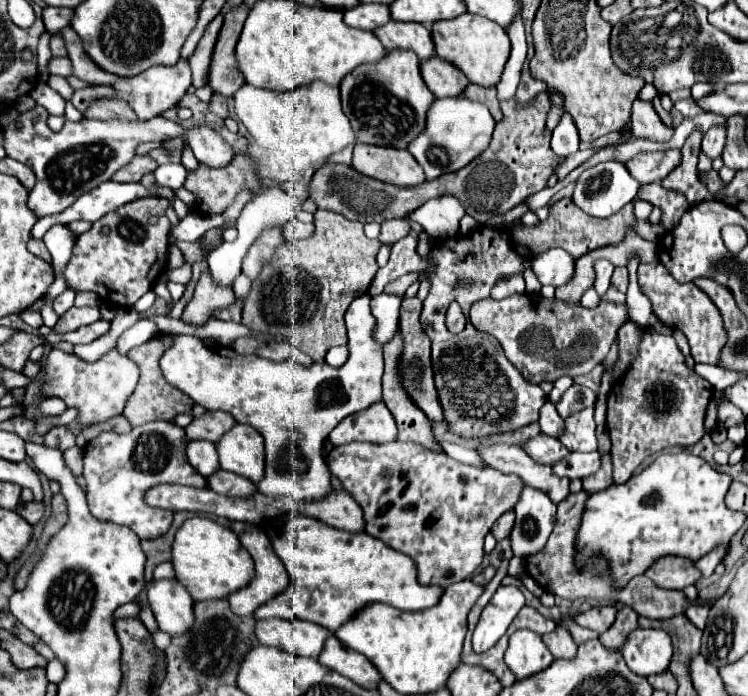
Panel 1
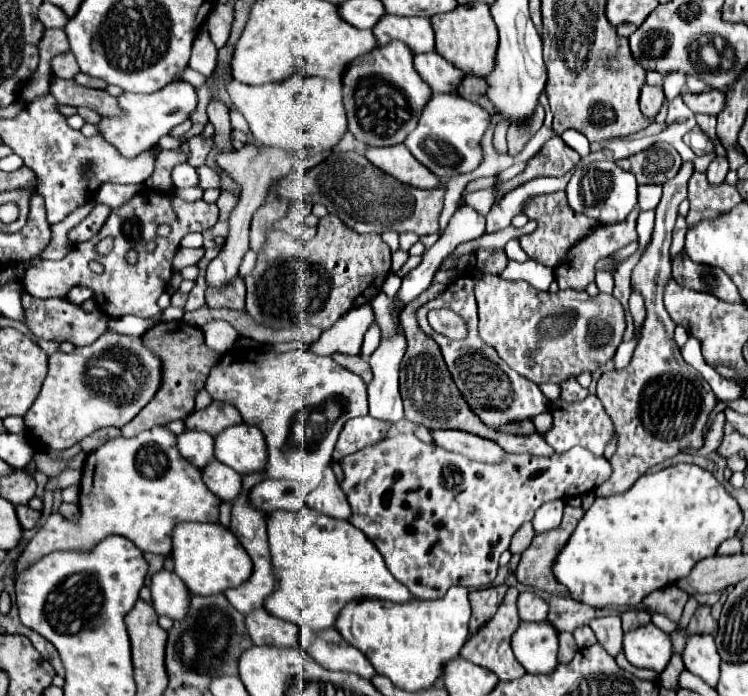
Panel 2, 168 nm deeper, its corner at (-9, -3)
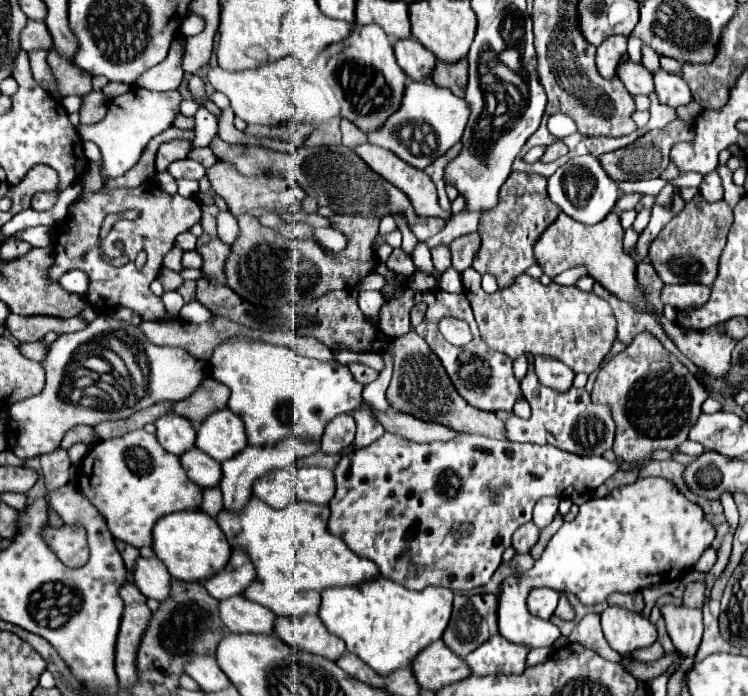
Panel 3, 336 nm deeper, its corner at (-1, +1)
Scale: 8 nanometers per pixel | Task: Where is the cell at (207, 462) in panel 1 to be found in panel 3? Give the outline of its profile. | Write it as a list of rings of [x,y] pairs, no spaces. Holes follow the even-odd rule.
[[[172,412],[166,416],[160,416],[156,420],[156,436],[162,448],[170,454],[182,456],[184,452],[192,450],[196,446],[196,428],[190,424],[190,420],[182,416],[174,416]]]

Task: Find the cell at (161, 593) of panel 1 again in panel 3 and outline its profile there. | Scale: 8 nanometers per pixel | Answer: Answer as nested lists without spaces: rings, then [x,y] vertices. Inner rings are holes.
[[[138,558],[134,570],[134,584],[146,598],[166,600],[172,588],[172,576],[158,558]]]

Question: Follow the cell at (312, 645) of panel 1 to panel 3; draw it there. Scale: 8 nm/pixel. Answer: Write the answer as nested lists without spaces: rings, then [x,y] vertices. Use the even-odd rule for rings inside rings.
[[[234,596],[230,600],[220,602],[220,616],[222,622],[230,628],[234,634],[274,634],[274,622],[276,616],[264,606],[258,606],[256,602]]]

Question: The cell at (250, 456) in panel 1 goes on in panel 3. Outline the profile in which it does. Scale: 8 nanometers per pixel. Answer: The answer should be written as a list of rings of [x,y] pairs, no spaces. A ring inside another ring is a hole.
[[[228,408],[210,414],[198,428],[196,446],[218,462],[230,460],[248,446],[242,420]]]

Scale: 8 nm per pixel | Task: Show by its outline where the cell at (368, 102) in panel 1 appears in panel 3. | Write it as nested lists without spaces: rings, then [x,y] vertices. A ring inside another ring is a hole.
[[[354,24],[354,30],[346,38],[346,42],[334,44],[322,56],[324,56],[324,64],[317,65],[318,58],[316,58],[312,66],[304,68],[314,70],[324,80],[328,80],[328,84],[332,84],[334,96],[342,106],[340,116],[350,120],[362,132],[366,134],[376,132],[402,106],[406,74],[396,62],[394,44],[386,36],[386,32],[376,24],[370,24],[368,28]]]

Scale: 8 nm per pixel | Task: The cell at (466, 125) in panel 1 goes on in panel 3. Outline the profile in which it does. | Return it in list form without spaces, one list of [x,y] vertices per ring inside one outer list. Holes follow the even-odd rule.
[[[408,80],[402,98],[402,108],[394,116],[390,116],[390,120],[386,120],[386,124],[378,132],[370,134],[368,140],[370,144],[392,150],[410,166],[424,170],[436,158],[444,156],[454,144],[460,142],[468,118],[470,104],[466,104],[464,98],[458,98],[448,88],[440,88],[436,84]]]

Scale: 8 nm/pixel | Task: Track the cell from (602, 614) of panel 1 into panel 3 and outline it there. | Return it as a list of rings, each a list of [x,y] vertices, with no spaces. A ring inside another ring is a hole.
[[[586,614],[578,622],[578,626],[572,630],[572,634],[568,638],[570,638],[570,642],[578,642],[584,648],[594,650],[596,654],[600,654],[602,658],[606,658],[606,660],[610,660],[614,664],[622,664],[622,660],[624,660],[618,652],[614,652],[606,644],[606,638],[604,638],[602,628],[600,628],[600,614]]]

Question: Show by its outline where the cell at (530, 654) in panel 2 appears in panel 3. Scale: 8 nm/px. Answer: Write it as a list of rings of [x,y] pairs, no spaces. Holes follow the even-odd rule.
[[[662,476],[638,478],[634,484],[616,488],[602,498],[590,498],[580,506],[578,516],[572,522],[564,522],[562,528],[552,536],[544,554],[530,572],[526,572],[524,576],[506,578],[502,582],[500,602],[498,602],[500,634],[508,642],[522,644],[528,650],[544,648],[544,646],[550,648],[556,642],[556,638],[561,636],[561,632],[550,620],[538,618],[528,612],[526,596],[530,588],[534,586],[558,588],[574,594],[586,606],[600,604],[614,592],[634,594],[648,586],[678,580],[680,576],[684,576],[688,570],[694,568],[694,564],[698,562],[702,552],[710,548],[714,538],[716,538],[716,528],[708,522],[704,510],[698,504],[690,502],[680,490],[676,490],[676,486],[668,478]]]

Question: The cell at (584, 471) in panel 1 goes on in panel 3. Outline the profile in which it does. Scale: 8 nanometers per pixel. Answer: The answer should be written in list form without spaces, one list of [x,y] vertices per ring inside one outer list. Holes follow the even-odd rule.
[[[386,432],[382,438],[372,442],[366,448],[356,448],[348,450],[342,454],[340,462],[334,468],[334,478],[336,478],[336,494],[330,500],[330,510],[332,516],[328,520],[328,528],[334,536],[342,538],[358,556],[374,560],[378,564],[378,570],[382,576],[406,586],[408,590],[424,590],[426,586],[446,586],[450,590],[472,590],[476,586],[484,586],[494,570],[500,566],[502,552],[510,546],[512,534],[518,526],[524,522],[532,520],[532,506],[536,500],[542,496],[572,496],[574,492],[592,492],[596,490],[602,482],[606,482],[618,466],[614,462],[604,460],[602,456],[578,456],[572,452],[562,452],[560,448],[554,446],[538,446],[538,444],[520,444],[520,442],[510,442],[510,440],[494,440],[486,436],[470,436],[470,434],[458,434],[456,440],[452,442],[430,442],[430,444],[418,444],[412,440],[406,440],[398,434]]]

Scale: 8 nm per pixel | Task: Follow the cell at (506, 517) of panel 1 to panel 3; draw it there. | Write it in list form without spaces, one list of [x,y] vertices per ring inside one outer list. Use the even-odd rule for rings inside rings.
[[[526,522],[522,524],[512,538],[512,548],[516,550],[516,554],[528,554],[528,550],[536,544],[538,540],[538,528],[534,526],[534,522]]]

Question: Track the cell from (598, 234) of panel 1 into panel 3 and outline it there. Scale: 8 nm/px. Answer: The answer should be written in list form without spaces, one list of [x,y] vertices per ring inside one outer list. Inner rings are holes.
[[[512,174],[500,188],[500,202],[496,210],[484,212],[480,220],[480,248],[474,258],[478,272],[492,272],[498,278],[498,288],[510,284],[518,272],[536,264],[534,244],[542,232],[556,222],[562,210],[550,200],[546,192],[546,178],[540,174]]]

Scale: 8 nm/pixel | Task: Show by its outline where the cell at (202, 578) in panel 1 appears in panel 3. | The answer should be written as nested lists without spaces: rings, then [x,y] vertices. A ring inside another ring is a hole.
[[[176,512],[162,516],[154,528],[154,552],[166,564],[168,572],[182,582],[202,582],[218,574],[230,562],[232,548],[218,528],[216,520],[206,512]]]

